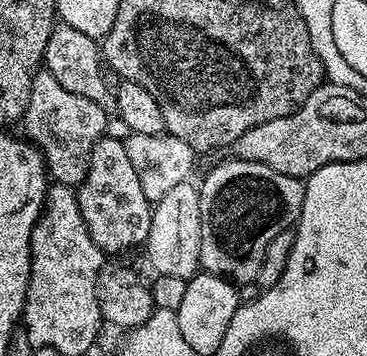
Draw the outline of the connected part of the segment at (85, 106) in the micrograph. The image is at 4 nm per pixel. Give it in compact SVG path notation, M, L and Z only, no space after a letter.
M40 71L32 81L30 103L24 112L22 126L28 132L25 133L27 140L44 156L49 178L57 185L79 187L86 179L88 160L94 147L105 136L109 118L96 101L66 91L52 73Z

